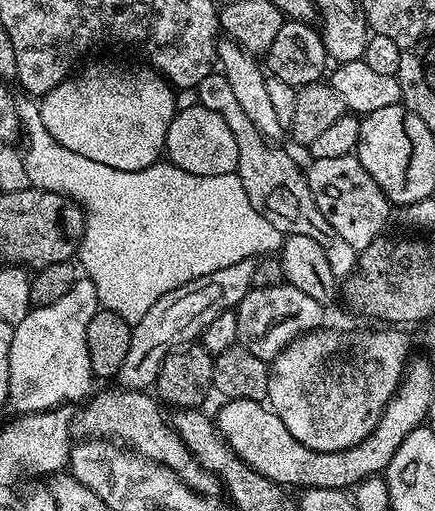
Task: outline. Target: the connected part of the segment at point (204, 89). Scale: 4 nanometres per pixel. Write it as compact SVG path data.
M214 71L203 79L196 88L197 100L200 105L215 111L215 115L223 115L227 127L231 127L231 135L235 135L235 147L239 147L239 163L236 175L243 183L243 191L247 191L247 199L251 199L251 207L271 223L282 235L294 233L307 235L327 251L327 263L331 263L331 271L335 271L338 279L348 278L357 267L358 250L346 243L342 237L323 219L323 211L315 207L315 195L311 195L309 179L304 168L293 162L293 157L276 144L263 136L259 127L251 123L251 118L243 112L231 83L227 83L224 73Z

